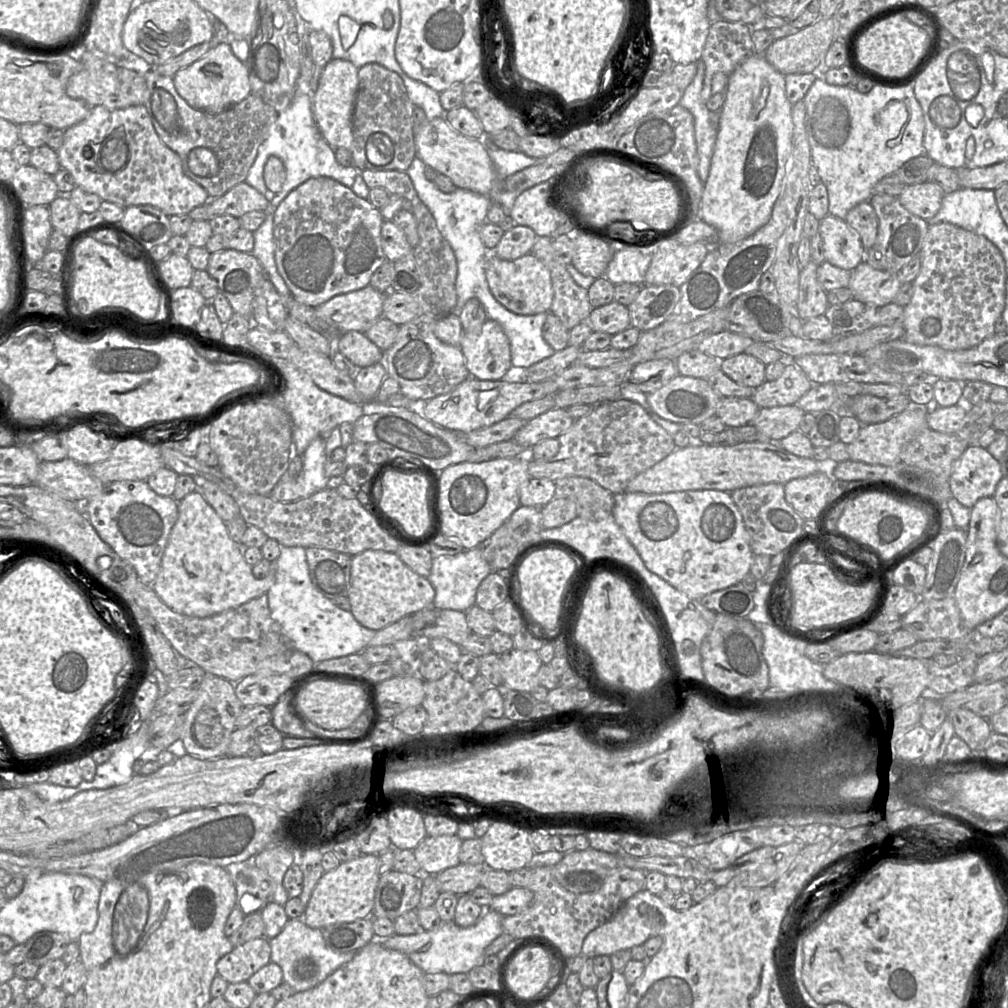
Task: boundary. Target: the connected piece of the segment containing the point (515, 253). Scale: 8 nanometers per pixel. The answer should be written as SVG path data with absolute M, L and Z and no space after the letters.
M516 225L504 232L498 245L490 252L503 260L515 260L531 252L536 238L530 227Z

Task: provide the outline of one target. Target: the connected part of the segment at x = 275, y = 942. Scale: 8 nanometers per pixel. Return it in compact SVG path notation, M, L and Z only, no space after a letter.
M289 919L282 931L269 939L271 962L278 964L283 973L283 982L296 992L311 989L323 982L330 974L349 962L356 951L335 952L328 948L322 935L322 929L309 927L303 919Z

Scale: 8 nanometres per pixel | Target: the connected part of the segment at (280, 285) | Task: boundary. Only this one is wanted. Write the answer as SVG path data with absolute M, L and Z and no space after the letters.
M273 210L266 212L262 225L253 232L254 248L251 252L261 263L265 275L274 285L280 297L291 297L291 292L279 274L275 262L275 242L273 236Z

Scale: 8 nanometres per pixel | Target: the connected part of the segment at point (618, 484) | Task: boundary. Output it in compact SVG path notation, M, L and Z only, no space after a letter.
M622 398L597 404L590 413L576 419L557 439L560 448L551 460L538 461L527 457L531 478L557 481L571 476L585 477L616 497L625 492L630 480L676 449L673 437L641 405Z

